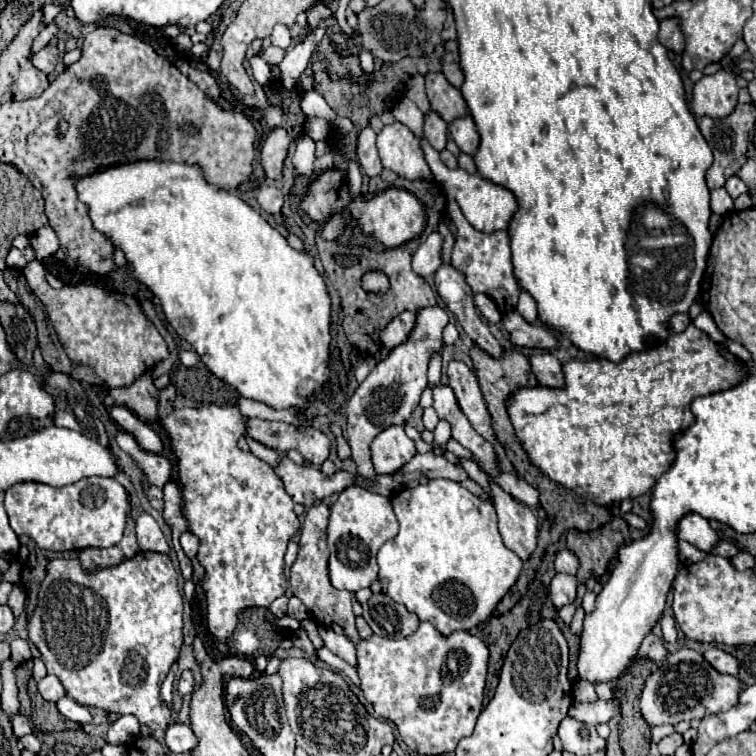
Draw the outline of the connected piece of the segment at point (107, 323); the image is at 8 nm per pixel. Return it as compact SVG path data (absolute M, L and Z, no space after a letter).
M33 260L23 268L23 274L33 294L43 302L47 316L55 328L63 350L69 360L89 366L103 380L107 388L131 386L139 376L149 372L155 364L169 356L167 342L157 332L151 320L143 314L139 302L133 296L107 292L99 286L75 284L59 290L51 288L45 280L41 262Z

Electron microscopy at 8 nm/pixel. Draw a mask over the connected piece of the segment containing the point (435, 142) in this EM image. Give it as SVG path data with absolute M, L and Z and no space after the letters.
M433 110L425 114L425 126L423 126L423 136L435 150L443 150L447 142L447 122Z

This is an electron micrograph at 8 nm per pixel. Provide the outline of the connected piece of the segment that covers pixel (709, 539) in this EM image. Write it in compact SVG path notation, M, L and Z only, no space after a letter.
M695 512L685 514L677 522L677 538L687 540L689 544L693 544L695 548L699 548L703 552L709 552L717 544L715 530L709 526L709 522L703 516L699 516Z

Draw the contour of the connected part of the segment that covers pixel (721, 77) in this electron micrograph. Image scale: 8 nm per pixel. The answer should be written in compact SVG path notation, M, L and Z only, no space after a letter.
M723 70L713 76L703 76L691 94L691 110L697 116L723 118L729 116L737 104L739 86L735 78Z

